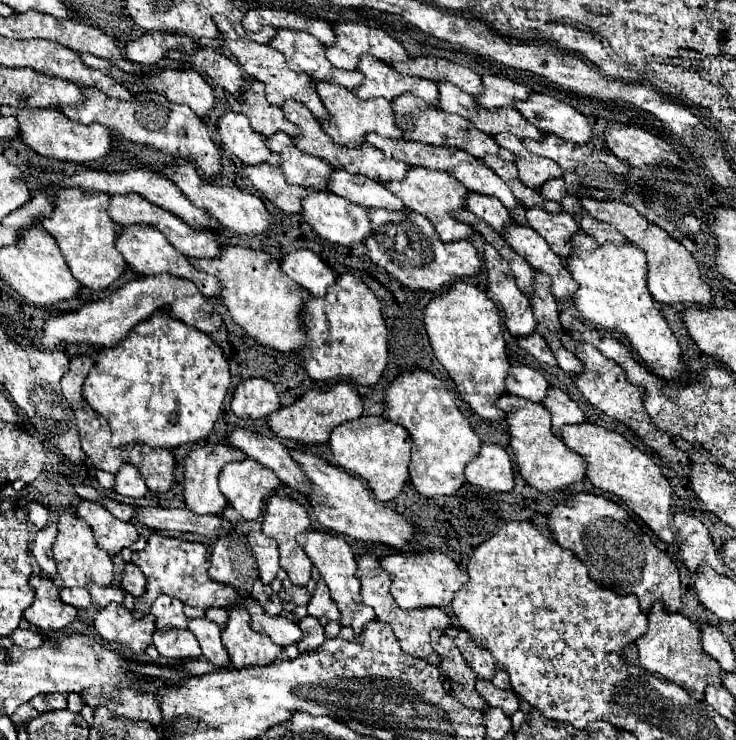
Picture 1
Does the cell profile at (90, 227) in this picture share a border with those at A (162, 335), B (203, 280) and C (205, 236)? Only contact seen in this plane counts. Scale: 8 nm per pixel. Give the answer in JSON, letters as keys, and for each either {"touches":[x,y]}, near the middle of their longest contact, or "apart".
{"A":"apart","B":{"touches":[118,249]},"C":{"touches":[110,214]}}

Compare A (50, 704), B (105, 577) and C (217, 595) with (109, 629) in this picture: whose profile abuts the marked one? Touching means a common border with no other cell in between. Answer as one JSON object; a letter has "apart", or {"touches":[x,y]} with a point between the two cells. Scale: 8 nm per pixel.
{"A":"apart","B":"apart","C":{"touches":[137,616]}}

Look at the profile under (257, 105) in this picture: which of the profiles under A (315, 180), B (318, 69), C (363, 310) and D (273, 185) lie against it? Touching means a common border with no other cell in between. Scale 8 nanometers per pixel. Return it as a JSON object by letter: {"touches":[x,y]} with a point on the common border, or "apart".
{"A":{"touches":[282,132]},"B":"apart","C":"apart","D":"apart"}

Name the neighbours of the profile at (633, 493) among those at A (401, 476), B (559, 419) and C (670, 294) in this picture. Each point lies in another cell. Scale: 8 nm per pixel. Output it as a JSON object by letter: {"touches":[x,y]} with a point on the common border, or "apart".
{"A":"apart","B":{"touches":[568,425]},"C":"apart"}

